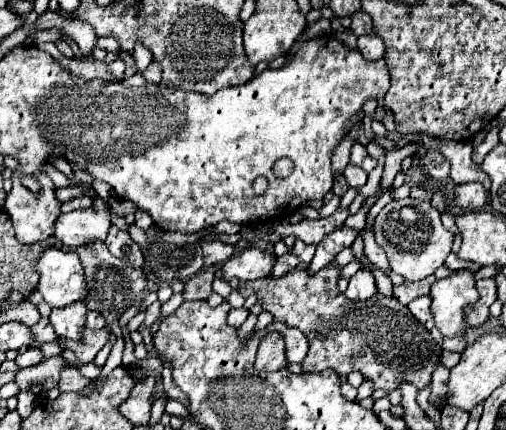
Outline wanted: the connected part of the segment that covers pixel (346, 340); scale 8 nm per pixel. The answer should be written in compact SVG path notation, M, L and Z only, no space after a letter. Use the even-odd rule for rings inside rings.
M334 264L324 266L316 274L296 268L280 278L240 282L238 290L244 298L248 298L248 292L254 292L262 310L270 312L274 320L304 332L310 344L302 364L306 372L332 368L338 374L350 374L358 370L374 384L374 390L380 388L384 392L396 390L400 382L410 382L416 388L430 386L432 372L440 366L442 346L434 342L430 332L396 298L376 294L366 304L350 304L336 286L340 270Z

